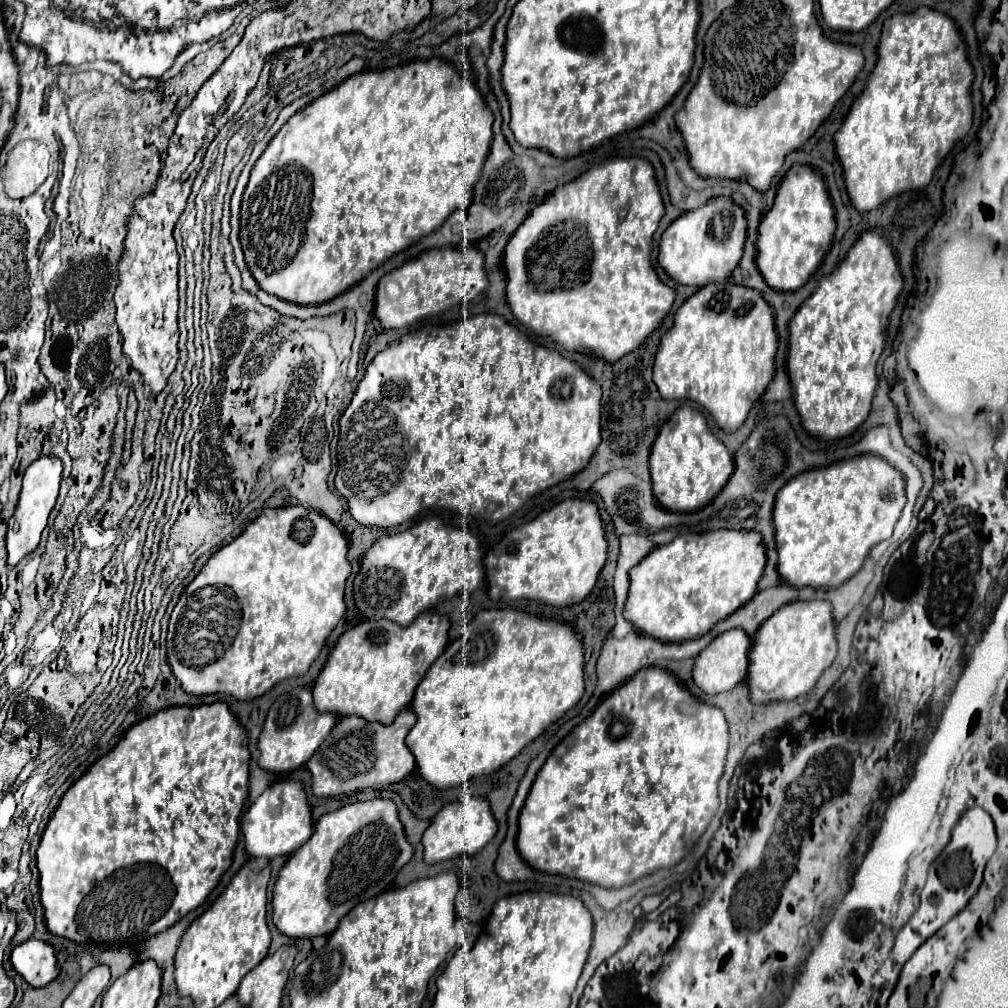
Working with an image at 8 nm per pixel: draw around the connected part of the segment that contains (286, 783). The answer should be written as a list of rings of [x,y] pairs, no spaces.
[[[283,780],[267,788],[241,816],[241,832],[245,850],[253,858],[289,856],[309,840],[313,834],[311,810],[303,792],[303,784],[297,780]]]

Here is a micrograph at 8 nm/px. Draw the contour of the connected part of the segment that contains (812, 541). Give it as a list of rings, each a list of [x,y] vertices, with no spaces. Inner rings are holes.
[[[873,454],[797,474],[777,492],[773,510],[779,576],[795,588],[839,588],[859,572],[869,550],[893,534],[903,506],[901,472]]]

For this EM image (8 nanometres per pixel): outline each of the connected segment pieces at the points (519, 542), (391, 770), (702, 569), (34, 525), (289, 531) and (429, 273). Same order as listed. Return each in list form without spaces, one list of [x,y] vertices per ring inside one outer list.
[[[567,498],[535,520],[507,532],[485,556],[485,578],[491,600],[533,600],[557,608],[573,606],[595,588],[607,560],[607,542],[593,502]]]
[[[405,708],[397,718],[383,726],[377,722],[367,722],[357,716],[347,716],[339,720],[331,736],[321,744],[321,748],[309,758],[307,770],[311,772],[311,790],[315,796],[339,796],[351,794],[371,786],[385,786],[401,782],[415,768],[415,756],[405,746],[405,736],[415,724],[415,714]]]
[[[715,530],[681,534],[671,544],[653,548],[633,568],[623,616],[639,632],[661,642],[697,638],[753,598],[763,568],[765,546],[757,532]]]
[[[41,456],[37,458],[25,472],[23,476],[23,486],[19,492],[19,502],[15,506],[13,516],[7,520],[7,536],[5,536],[5,546],[7,546],[7,564],[15,566],[19,560],[23,560],[27,554],[31,554],[39,540],[41,532],[47,526],[49,512],[55,506],[57,494],[59,494],[59,482],[61,482],[61,460],[53,456]]]
[[[285,506],[285,508],[265,508],[263,514],[253,520],[231,544],[219,548],[213,552],[207,560],[207,564],[199,570],[199,574],[193,578],[193,582],[183,590],[179,596],[179,602],[175,604],[169,620],[169,632],[167,632],[167,662],[175,674],[175,678],[181,682],[183,690],[195,696],[201,694],[231,694],[237,700],[253,700],[257,696],[263,696],[267,690],[271,690],[277,682],[291,678],[291,676],[301,676],[309,670],[313,660],[319,656],[329,632],[337,626],[337,622],[345,614],[345,582],[347,576],[351,574],[351,564],[347,560],[347,538],[343,532],[323,514],[315,510],[305,510],[303,506]]]
[[[473,245],[463,250],[457,248],[437,248],[427,250],[419,258],[405,262],[393,272],[387,272],[375,294],[375,316],[383,330],[409,328],[411,324],[441,314],[451,306],[466,304],[482,293],[489,281],[484,270],[484,255]]]

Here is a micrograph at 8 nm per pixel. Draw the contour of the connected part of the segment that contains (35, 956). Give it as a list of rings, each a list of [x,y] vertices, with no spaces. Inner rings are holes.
[[[35,938],[15,946],[11,952],[11,964],[33,988],[47,986],[59,974],[53,946]]]

